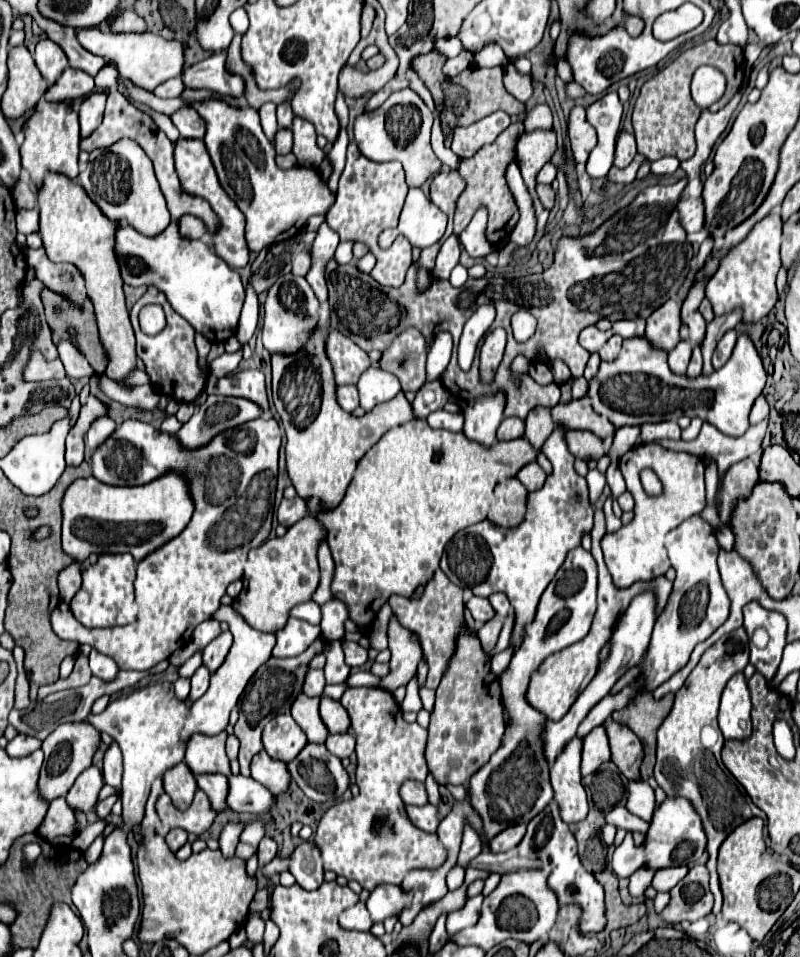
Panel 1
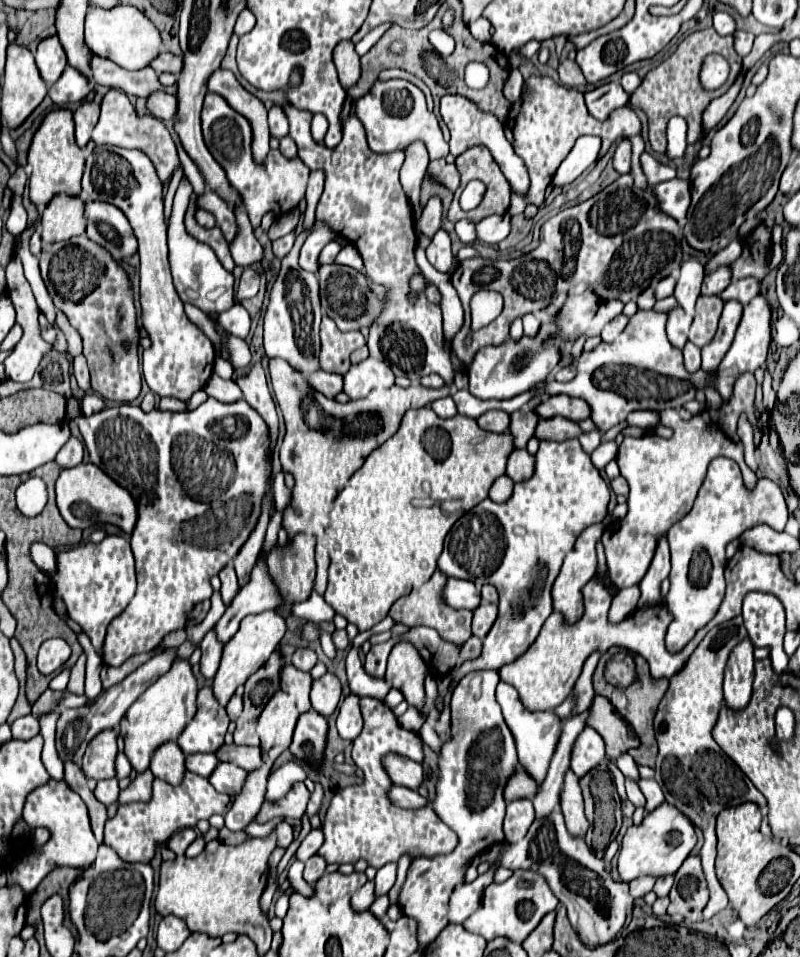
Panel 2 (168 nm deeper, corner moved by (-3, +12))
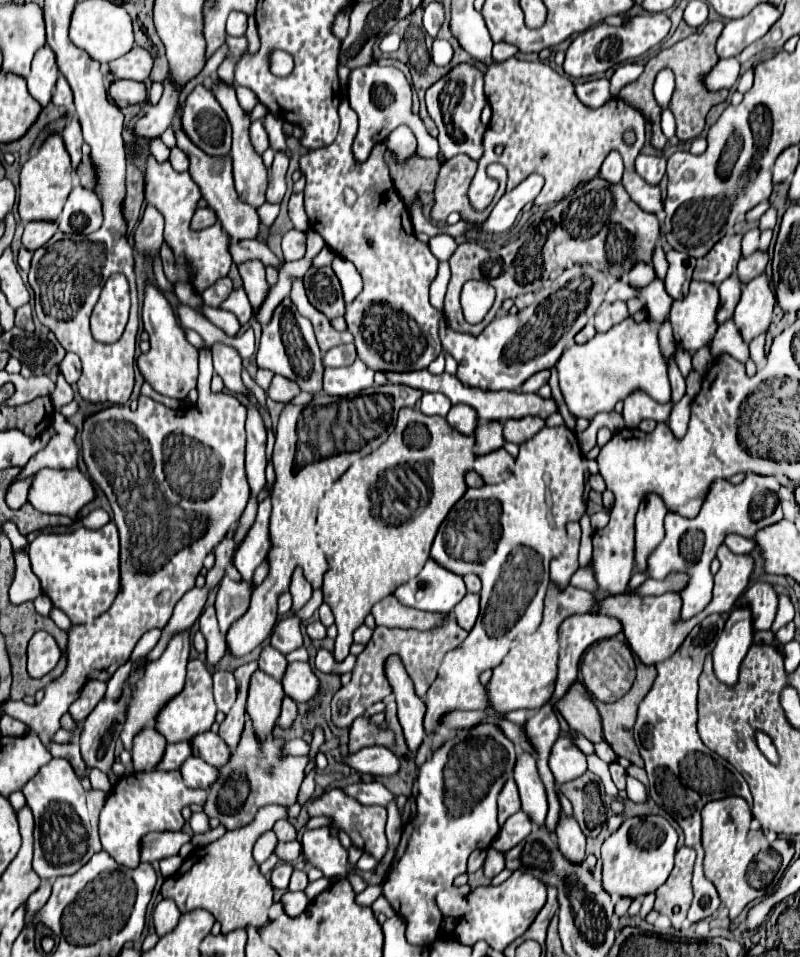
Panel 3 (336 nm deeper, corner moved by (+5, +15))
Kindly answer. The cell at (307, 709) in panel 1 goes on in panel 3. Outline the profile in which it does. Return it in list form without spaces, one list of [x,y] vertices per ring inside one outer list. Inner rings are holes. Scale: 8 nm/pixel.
[[[265,646],[265,648],[261,650],[261,656],[259,656],[257,664],[259,664],[259,668],[261,668],[263,672],[267,672],[269,676],[273,676],[275,680],[281,680],[281,678],[283,678],[283,672],[285,672],[285,668],[287,668],[285,656],[283,656],[279,650],[271,648],[271,646]]]

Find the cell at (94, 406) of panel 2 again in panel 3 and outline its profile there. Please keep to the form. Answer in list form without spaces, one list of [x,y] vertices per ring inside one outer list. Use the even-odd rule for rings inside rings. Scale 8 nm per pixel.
[[[59,372],[59,376],[57,376],[57,388],[55,388],[53,394],[51,394],[51,402],[53,402],[55,410],[59,410],[61,406],[69,404],[71,400],[73,400],[73,390],[71,390],[71,386],[65,382],[63,374]]]

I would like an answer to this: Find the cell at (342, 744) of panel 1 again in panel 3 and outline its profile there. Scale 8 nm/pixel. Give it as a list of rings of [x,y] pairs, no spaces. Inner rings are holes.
[[[445,614],[443,618],[443,624],[441,626],[435,626],[431,630],[415,630],[415,628],[409,628],[409,630],[401,630],[401,628],[385,628],[385,626],[379,626],[375,628],[373,632],[373,638],[369,640],[369,644],[365,646],[365,650],[357,656],[357,664],[355,664],[355,670],[353,670],[353,678],[347,686],[343,686],[335,696],[333,696],[333,702],[331,702],[331,710],[333,710],[333,722],[343,728],[343,726],[351,726],[351,722],[363,714],[365,708],[369,708],[371,704],[375,702],[381,702],[385,700],[389,694],[391,694],[391,686],[387,682],[387,676],[385,676],[385,662],[391,654],[399,656],[407,674],[411,676],[413,684],[415,684],[415,694],[419,698],[425,696],[427,688],[433,684],[433,680],[437,678],[437,668],[443,660],[443,656],[457,648],[461,642],[463,642],[463,636],[467,636],[467,632],[463,628],[459,628],[459,624],[455,622],[455,616],[453,614]]]

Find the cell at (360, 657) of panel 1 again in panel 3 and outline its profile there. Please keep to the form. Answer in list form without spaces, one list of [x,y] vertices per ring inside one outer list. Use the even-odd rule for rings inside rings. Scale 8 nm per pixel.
[[[317,620],[317,622],[311,622],[311,624],[307,624],[307,628],[305,628],[305,632],[307,632],[307,636],[311,638],[311,640],[323,640],[325,638],[325,632],[327,632],[327,628]]]

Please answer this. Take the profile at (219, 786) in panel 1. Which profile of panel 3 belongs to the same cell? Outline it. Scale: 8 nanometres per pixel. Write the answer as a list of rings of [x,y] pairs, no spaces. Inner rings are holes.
[[[175,742],[175,744],[167,744],[165,746],[165,754],[161,758],[161,762],[155,766],[155,770],[179,770],[179,764],[183,764],[183,760],[187,760],[187,756],[191,756],[191,746],[187,742]]]

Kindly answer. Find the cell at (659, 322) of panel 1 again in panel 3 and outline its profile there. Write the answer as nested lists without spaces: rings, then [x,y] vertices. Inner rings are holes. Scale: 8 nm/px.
[[[661,244],[655,248],[655,254],[653,254],[653,266],[655,266],[657,276],[663,278],[665,272],[667,272],[667,262],[665,262],[665,252],[663,251]]]

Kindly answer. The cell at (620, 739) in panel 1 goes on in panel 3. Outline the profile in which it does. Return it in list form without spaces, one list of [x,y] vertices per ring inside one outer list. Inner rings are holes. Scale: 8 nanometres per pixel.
[[[579,680],[571,684],[567,694],[555,706],[573,732],[583,734],[591,742],[603,740],[601,736],[603,728],[601,728],[597,708],[591,702],[591,696],[587,696],[587,690],[583,690],[583,684]]]

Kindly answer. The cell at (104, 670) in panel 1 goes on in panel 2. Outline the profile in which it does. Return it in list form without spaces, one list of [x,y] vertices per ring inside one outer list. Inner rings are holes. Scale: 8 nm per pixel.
[[[105,537],[101,543],[79,545],[57,553],[57,575],[53,577],[57,595],[63,597],[69,617],[89,635],[95,651],[103,657],[107,625],[117,617],[135,595],[135,565],[129,541],[123,537]]]

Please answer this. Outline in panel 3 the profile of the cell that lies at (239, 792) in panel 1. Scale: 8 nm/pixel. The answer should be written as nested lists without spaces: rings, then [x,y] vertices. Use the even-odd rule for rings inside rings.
[[[197,756],[187,758],[179,770],[189,788],[201,788],[201,790],[207,790],[211,786],[211,780],[215,780],[215,772],[217,772],[217,768],[209,766]]]

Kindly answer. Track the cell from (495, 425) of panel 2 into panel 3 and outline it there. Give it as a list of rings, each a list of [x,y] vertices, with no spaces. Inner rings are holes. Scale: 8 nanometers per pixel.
[[[457,404],[449,410],[449,414],[445,416],[447,424],[457,430],[457,432],[463,432],[467,436],[471,436],[475,432],[475,426],[477,426],[477,420],[475,420],[475,410],[473,408],[467,408],[465,404]]]

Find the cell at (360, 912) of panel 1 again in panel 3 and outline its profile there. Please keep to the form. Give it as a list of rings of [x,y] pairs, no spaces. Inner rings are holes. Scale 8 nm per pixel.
[[[329,828],[305,830],[301,844],[305,858],[315,858],[315,868],[319,868],[329,878],[347,878],[355,892],[361,892],[367,886],[361,876],[355,876],[355,866],[349,862],[347,850],[339,844],[339,840],[331,834]]]

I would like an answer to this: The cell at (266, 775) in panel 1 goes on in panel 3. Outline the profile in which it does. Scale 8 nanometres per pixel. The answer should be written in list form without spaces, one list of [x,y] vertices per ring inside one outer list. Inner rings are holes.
[[[213,732],[197,734],[189,740],[189,744],[191,744],[191,750],[195,756],[203,758],[207,764],[211,764],[215,768],[223,766],[227,762],[227,756],[231,754],[227,744],[223,744],[223,740]]]

